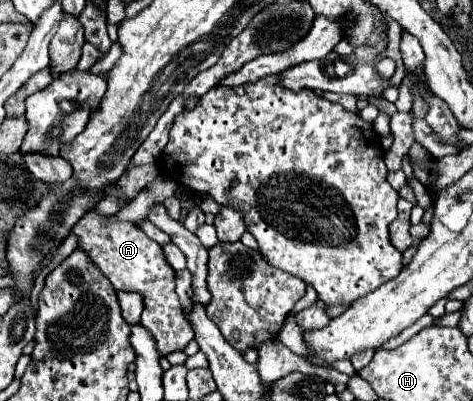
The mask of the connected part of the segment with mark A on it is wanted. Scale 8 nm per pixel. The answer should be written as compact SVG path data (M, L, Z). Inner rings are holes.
M94 211L86 213L72 229L80 247L90 255L96 267L110 279L116 291L136 291L144 297L142 325L154 335L160 355L182 351L194 337L190 323L182 315L180 299L174 291L174 269L168 265L162 247L142 233L134 223L102 219ZM116 225L116 227L114 227Z

